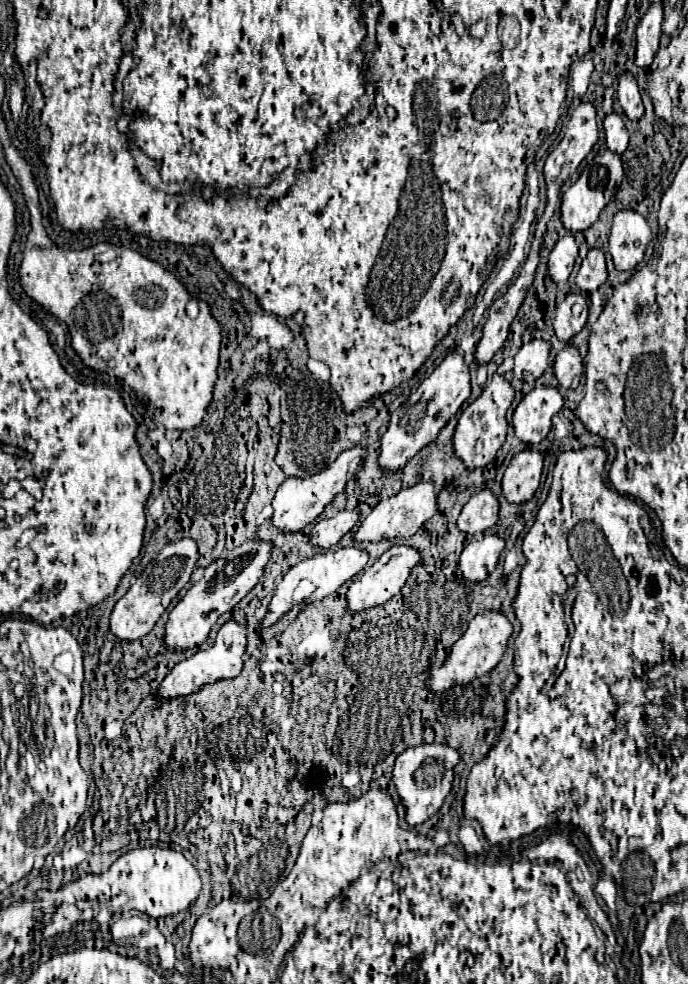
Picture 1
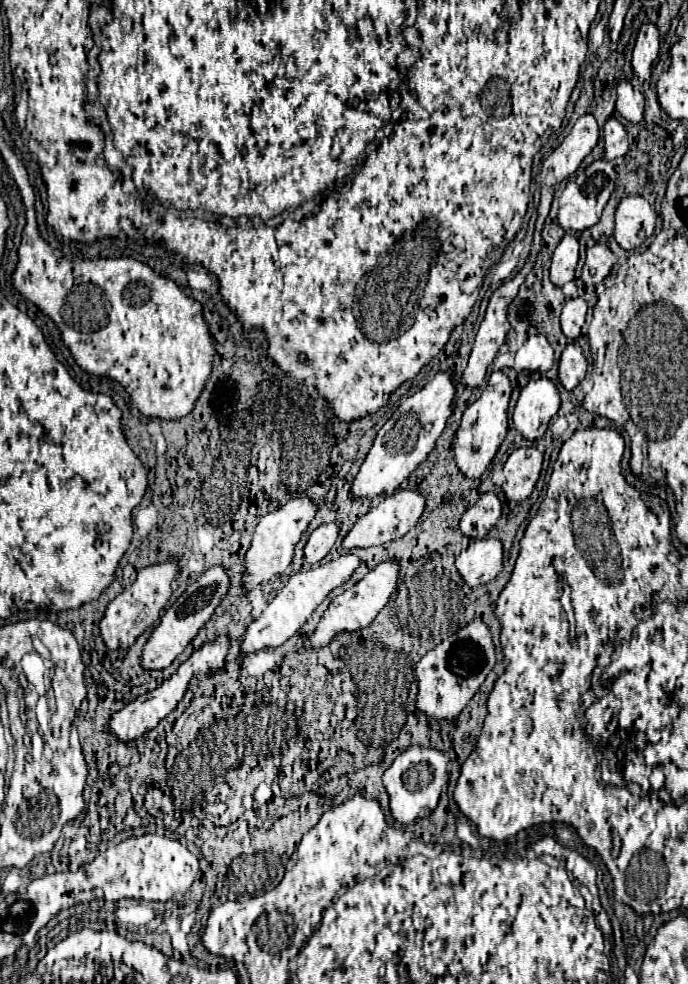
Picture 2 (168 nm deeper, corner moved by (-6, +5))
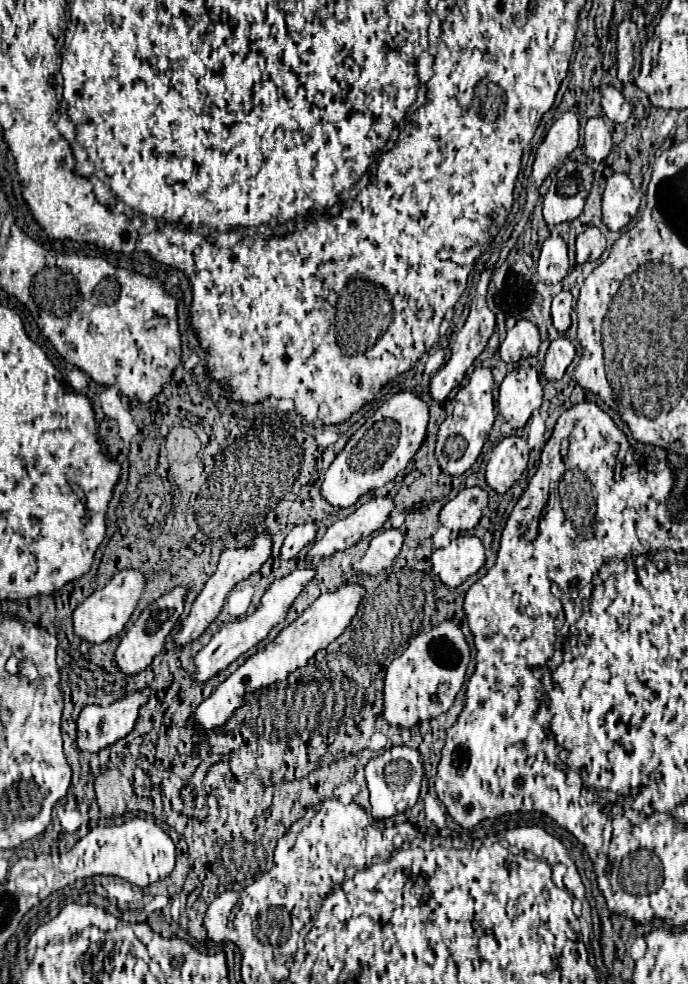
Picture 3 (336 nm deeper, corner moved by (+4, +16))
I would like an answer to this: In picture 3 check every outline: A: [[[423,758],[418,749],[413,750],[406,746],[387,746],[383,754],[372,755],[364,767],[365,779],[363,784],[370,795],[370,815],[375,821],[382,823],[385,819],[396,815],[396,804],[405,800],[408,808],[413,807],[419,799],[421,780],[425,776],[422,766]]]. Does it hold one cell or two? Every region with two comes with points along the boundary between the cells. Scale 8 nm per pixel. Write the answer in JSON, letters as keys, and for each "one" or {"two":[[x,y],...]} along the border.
{"A":"one"}

